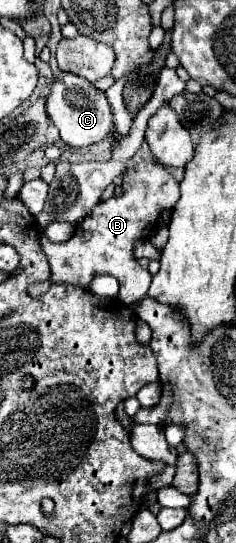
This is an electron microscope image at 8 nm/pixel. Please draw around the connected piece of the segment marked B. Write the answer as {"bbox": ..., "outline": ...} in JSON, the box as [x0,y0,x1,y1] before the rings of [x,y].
{"bbox":[41,163,179,305],"outline":[[[139,163],[131,167],[123,177],[123,193],[101,201],[93,213],[75,229],[73,237],[65,243],[51,243],[41,235],[43,251],[51,265],[49,283],[81,285],[89,289],[89,281],[97,275],[111,275],[119,281],[119,299],[125,305],[138,302],[146,296],[149,288],[149,271],[143,269],[135,255],[133,243],[151,237],[159,213],[173,207],[179,199],[179,183],[165,171],[161,163]]]}

